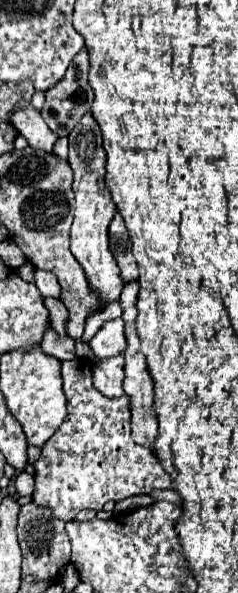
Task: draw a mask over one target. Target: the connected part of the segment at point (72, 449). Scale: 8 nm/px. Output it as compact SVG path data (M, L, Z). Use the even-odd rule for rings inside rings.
M65 360L61 362L61 372L63 372L63 390L67 396L67 418L61 424L61 428L49 438L49 442L43 446L39 460L35 462L37 474L35 474L35 492L33 492L33 502L41 508L53 510L53 516L61 522L69 522L77 516L77 512L93 508L101 510L105 502L113 500L125 500L129 496L137 494L149 494L151 490L157 488L173 488L173 482L169 474L161 468L157 462L155 454L139 446L131 440L131 430L129 430L129 400L127 396L123 398L105 398L95 386L93 386L93 370L87 360Z

